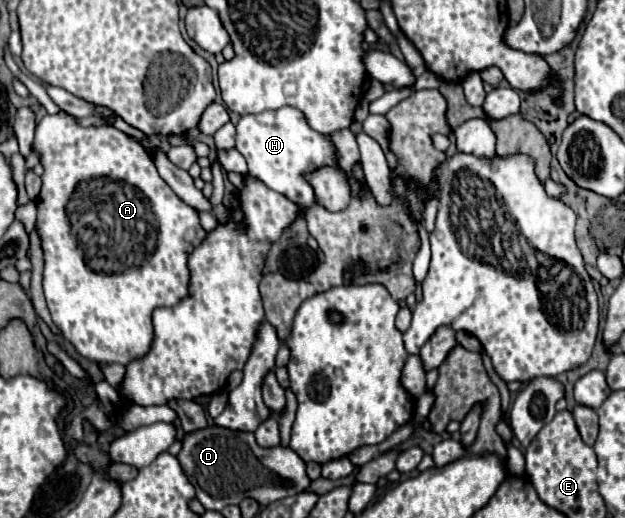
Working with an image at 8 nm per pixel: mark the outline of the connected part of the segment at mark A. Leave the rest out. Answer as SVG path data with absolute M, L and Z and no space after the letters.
M47 114L35 128L35 142L33 150L41 152L41 164L45 166L43 174L43 188L39 194L39 204L37 204L37 226L41 234L41 246L45 252L45 268L43 268L43 290L47 298L47 306L51 312L53 324L59 328L61 336L75 346L75 350L97 364L123 364L127 366L131 360L145 358L151 342L153 342L153 322L151 314L155 308L163 306L175 306L183 298L189 296L189 266L187 260L191 252L205 240L207 232L199 224L199 212L185 204L169 186L163 182L159 172L155 170L155 164L147 156L145 148L139 146L137 142L129 140L123 132L117 128L81 128L69 114Z

